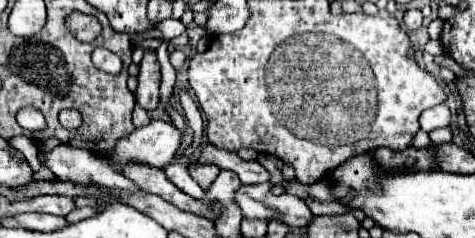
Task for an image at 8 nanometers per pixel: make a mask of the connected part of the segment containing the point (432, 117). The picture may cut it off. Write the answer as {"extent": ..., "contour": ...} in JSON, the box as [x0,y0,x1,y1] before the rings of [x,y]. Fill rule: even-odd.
{"extent":[420,105,450,133],"contour":[[[436,105],[432,109],[426,109],[420,115],[420,129],[426,133],[448,127],[448,125],[450,125],[450,109],[446,105]]]}

